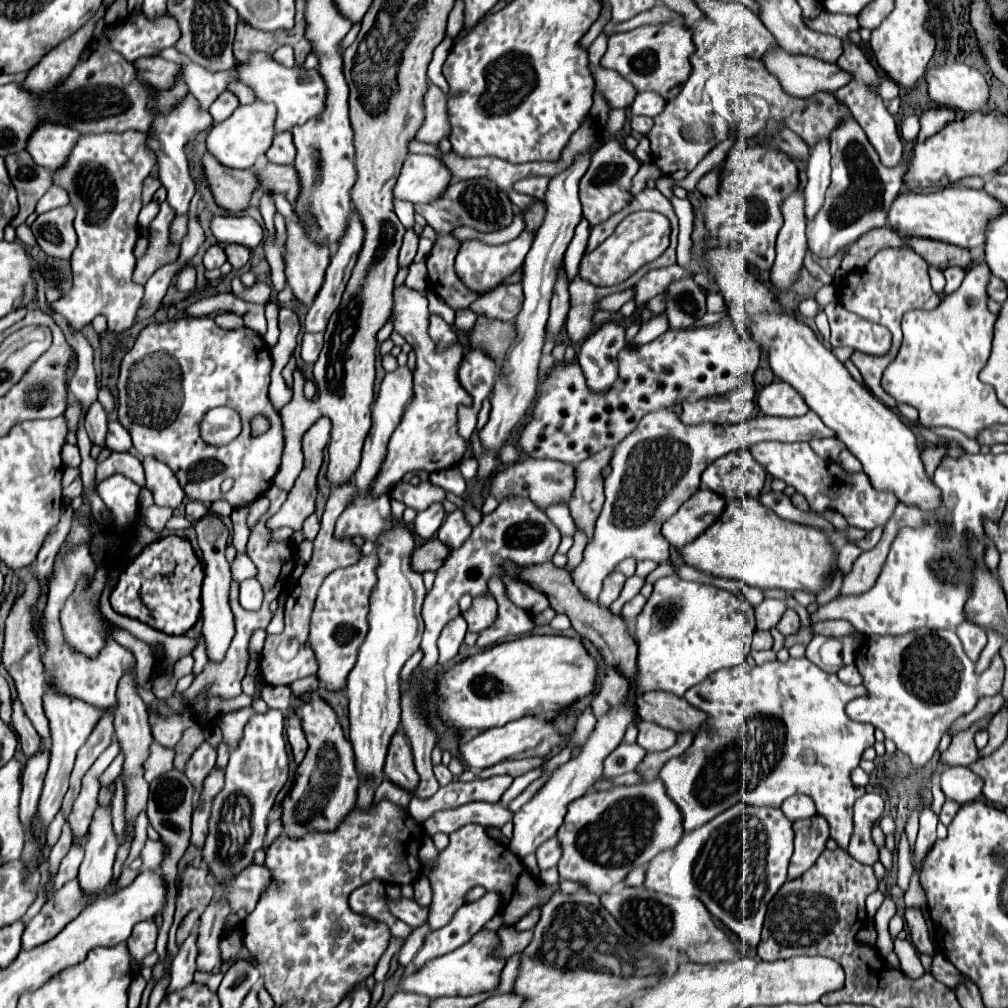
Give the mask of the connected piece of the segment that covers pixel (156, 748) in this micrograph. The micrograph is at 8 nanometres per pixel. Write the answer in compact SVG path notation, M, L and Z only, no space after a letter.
M153 742L149 746L149 756L143 762L145 780L152 782L163 772L169 772L169 768L173 768L173 750L167 750L167 748L159 746L157 742Z

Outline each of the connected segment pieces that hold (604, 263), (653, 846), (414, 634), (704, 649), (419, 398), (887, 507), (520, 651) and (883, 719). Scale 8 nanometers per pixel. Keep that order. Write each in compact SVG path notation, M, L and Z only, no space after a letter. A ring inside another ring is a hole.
M639 211L627 216L615 232L599 244L595 250L587 252L579 264L579 276L595 286L615 286L625 282L637 268L643 264L653 262L669 248L669 236L671 236L671 224L663 214L649 215Z
M657 778L655 782L649 782L649 784L635 784L635 786L615 786L615 788L611 788L611 790L607 790L607 792L587 792L585 796L581 796L579 800L573 800L571 804L569 804L569 810L567 810L567 816L565 816L565 820L563 820L563 824L561 824L561 828L557 830L557 840L559 840L559 844L561 844L561 850L563 850L563 856L561 856L561 860L559 860L559 876L563 878L563 880L573 880L573 882L583 882L583 884L587 884L587 888L589 888L589 892L595 892L595 894L603 894L603 892L609 892L615 884L619 884L619 882L623 882L625 880L625 876L631 872L631 868L637 868L637 866L645 866L645 864L649 864L651 862L651 858L655 856L655 854L659 854L663 848L673 848L677 842L679 842L679 838L683 836L684 832L692 832L685 831L683 826L681 826L681 812L679 812L679 808L677 808L677 804L667 796L667 792L665 792L665 786L663 786L663 782Z
M393 520L393 530L379 538L379 568L377 586L371 596L369 610L369 634L359 650L355 668L347 678L349 698L349 722L351 744L355 752L355 766L359 776L373 778L377 784L383 780L383 762L391 736L399 728L399 672L403 664L419 650L423 634L421 604L425 598L425 586L421 574L411 570L411 552L415 538L407 526Z
M675 574L659 578L635 620L635 638L639 646L639 678L635 692L663 690L683 696L709 674L745 662L753 632L753 606L743 596L735 596L711 584L687 582Z
M405 284L395 286L391 322L393 330L399 332L417 352L417 368L413 378L413 400L407 406L399 428L389 440L387 460L383 462L383 472L379 472L379 480L375 482L375 496L379 492L389 492L389 488L411 470L427 470L431 474L459 464L467 452L469 442L457 432L457 410L459 406L473 404L471 396L457 380L457 368L463 360L461 344L449 348L443 354L435 352L435 344L429 338L429 310L425 294L407 288Z
M761 442L761 444L755 444L755 448L751 448L751 454L773 478L783 480L785 484L793 486L799 494L803 494L809 502L811 512L815 514L835 510L851 526L863 528L869 532L877 526L885 526L897 506L895 496L887 496L887 492L875 492L875 488L871 488L863 472L857 472L857 474L845 472L837 462L825 460L819 454L815 454L809 442L793 442L793 444ZM859 494L865 496L861 502L859 502Z
M523 636L511 642L497 644L485 652L479 652L457 666L451 666L443 676L439 676L439 712L441 718L455 728L479 728L489 730L503 726L511 720L523 716L541 716L559 708L567 708L583 696L593 694L593 684L597 680L597 662L581 644L581 640L569 636Z
M919 628L915 632L907 632L903 636L867 636L857 660L855 660L861 676L863 676L863 686L867 688L867 694L861 696L859 700L853 700L847 704L847 716L855 722L870 723L875 728L881 728L885 738L893 740L897 744L897 750L905 752L915 768L925 766L937 746L949 724L959 718L965 712L971 712L977 704L979 698L983 696L995 696L1001 692L1003 678L1005 678L1005 664L999 652L993 656L989 668L981 674L975 670L975 662L967 658L967 654L961 648L961 640L957 638L955 630L931 630L931 628Z

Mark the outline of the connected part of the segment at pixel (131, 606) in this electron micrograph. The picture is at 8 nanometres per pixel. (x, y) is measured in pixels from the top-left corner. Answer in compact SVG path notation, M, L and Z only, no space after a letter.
M179 536L159 538L143 548L143 552L127 566L119 576L115 590L111 592L111 606L115 612L135 618L165 634L185 634L199 618L203 570L189 544Z

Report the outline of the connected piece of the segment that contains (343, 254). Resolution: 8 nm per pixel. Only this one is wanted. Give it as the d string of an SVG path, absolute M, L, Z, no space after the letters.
M351 212L351 218L349 218L349 228L347 228L347 234L341 238L337 250L333 250L333 256L331 256L331 264L327 268L327 274L325 274L325 282L319 290L319 294L315 296L309 312L307 312L307 318L305 318L305 330L315 334L315 332L325 332L327 328L327 320L331 316L331 312L339 306L341 302L341 296L343 296L343 290L347 288L347 282L349 282L349 276L351 276L351 270L357 262L357 254L363 246L363 224L359 220L359 216L355 212Z

